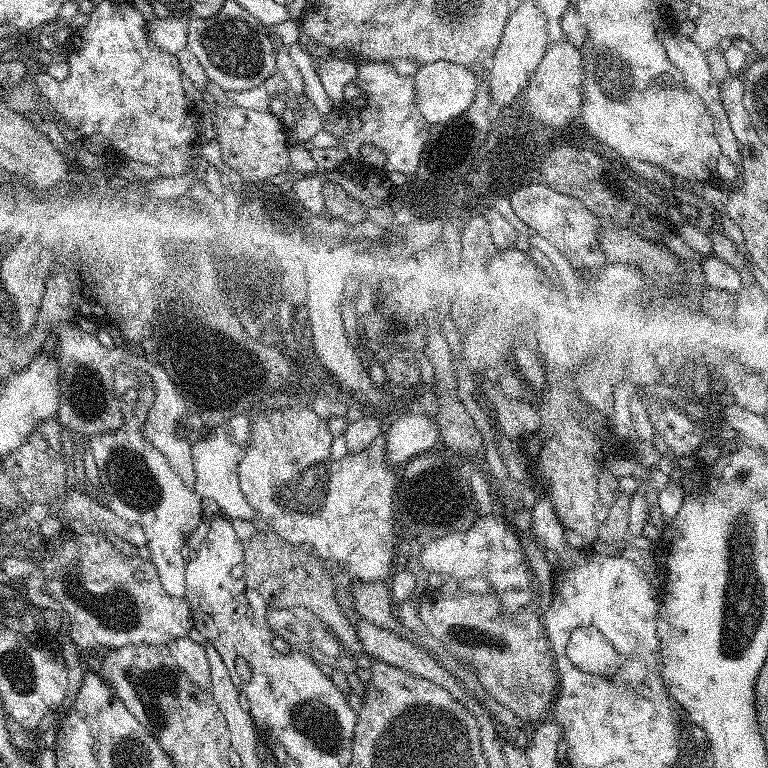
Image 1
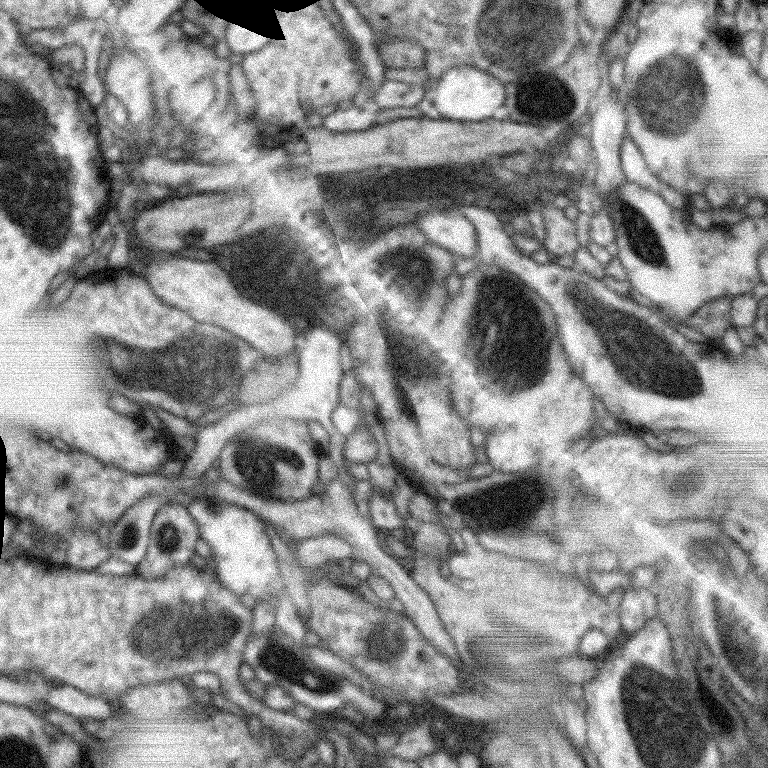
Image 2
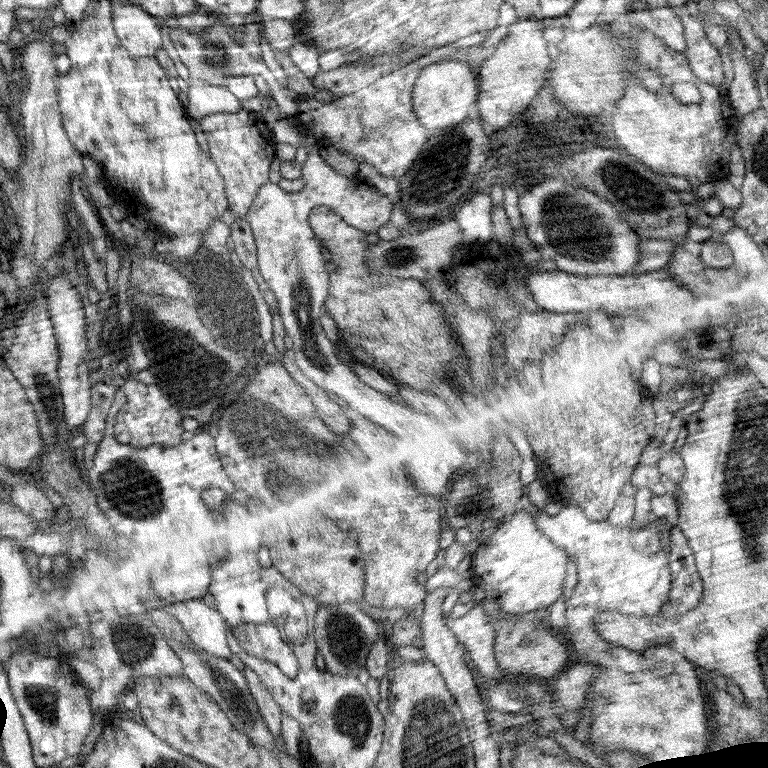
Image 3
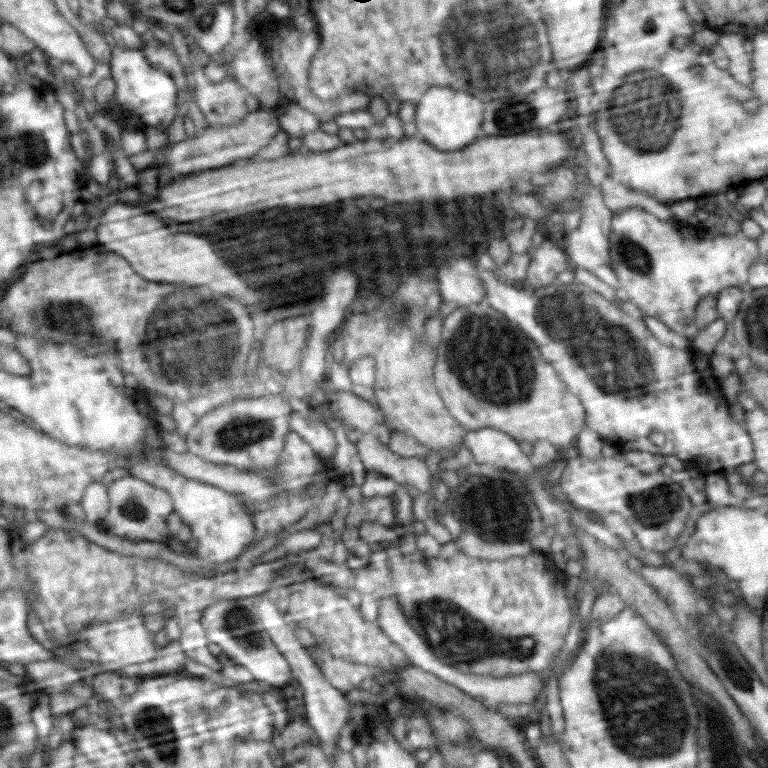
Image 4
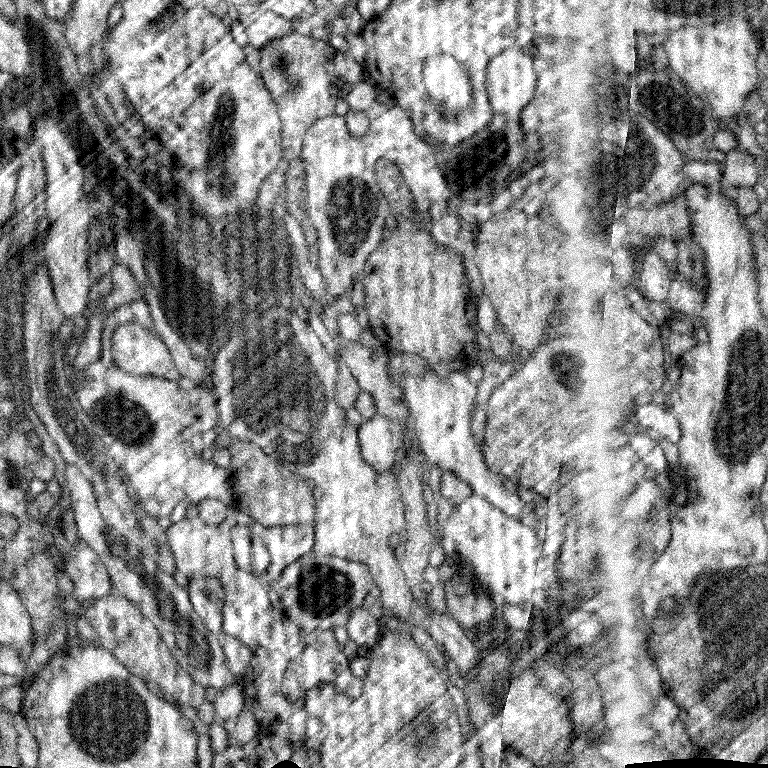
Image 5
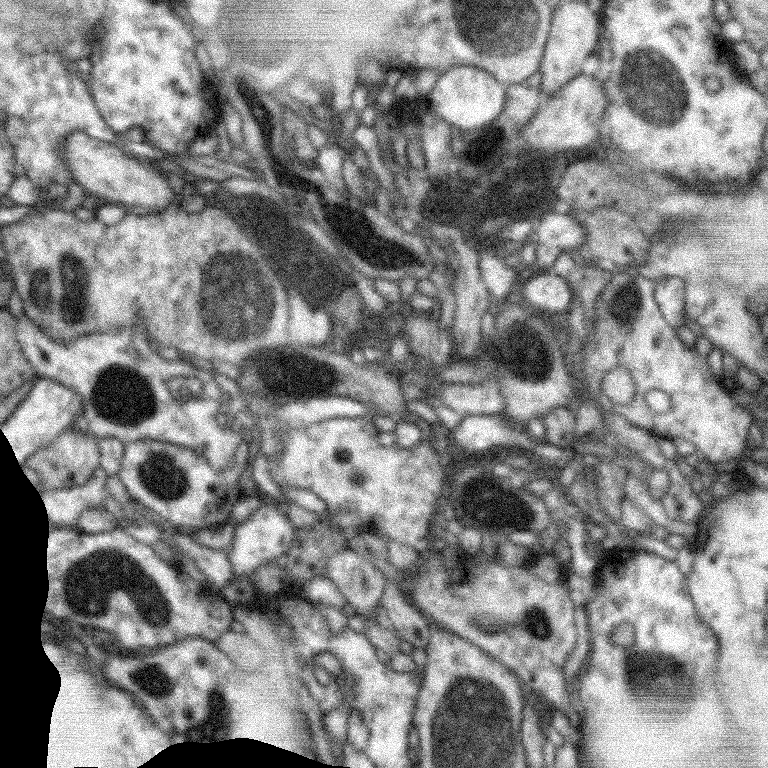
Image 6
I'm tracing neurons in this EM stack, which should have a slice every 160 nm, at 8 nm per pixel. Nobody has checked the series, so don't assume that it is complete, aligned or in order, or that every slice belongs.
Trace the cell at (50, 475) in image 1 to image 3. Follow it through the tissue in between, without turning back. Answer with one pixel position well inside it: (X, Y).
(34, 502)

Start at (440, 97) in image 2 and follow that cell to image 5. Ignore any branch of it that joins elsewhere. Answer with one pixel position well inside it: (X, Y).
(510, 79)

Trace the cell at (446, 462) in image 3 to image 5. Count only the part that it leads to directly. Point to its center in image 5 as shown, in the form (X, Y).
(381, 438)

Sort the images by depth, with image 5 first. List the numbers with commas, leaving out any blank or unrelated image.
5, 3, 1, 6, 4, 2

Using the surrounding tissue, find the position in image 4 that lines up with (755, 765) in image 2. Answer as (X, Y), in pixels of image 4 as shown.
(736, 751)

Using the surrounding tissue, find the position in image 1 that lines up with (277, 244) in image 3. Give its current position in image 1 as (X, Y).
(287, 227)

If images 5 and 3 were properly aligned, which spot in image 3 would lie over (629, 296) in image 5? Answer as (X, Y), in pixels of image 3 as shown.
(631, 362)

